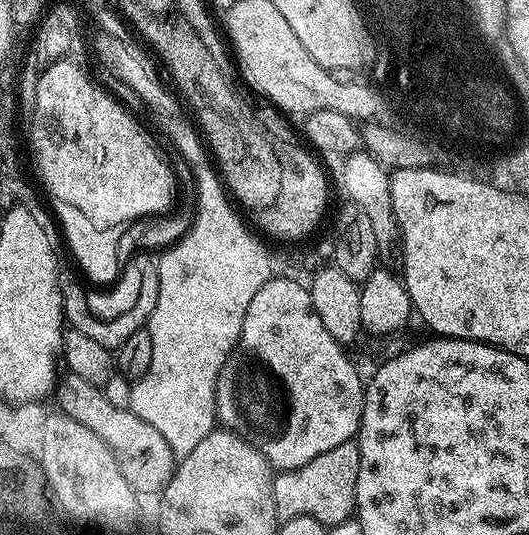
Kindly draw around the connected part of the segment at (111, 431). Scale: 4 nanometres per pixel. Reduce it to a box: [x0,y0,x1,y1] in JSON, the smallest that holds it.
[57,373,177,497]

